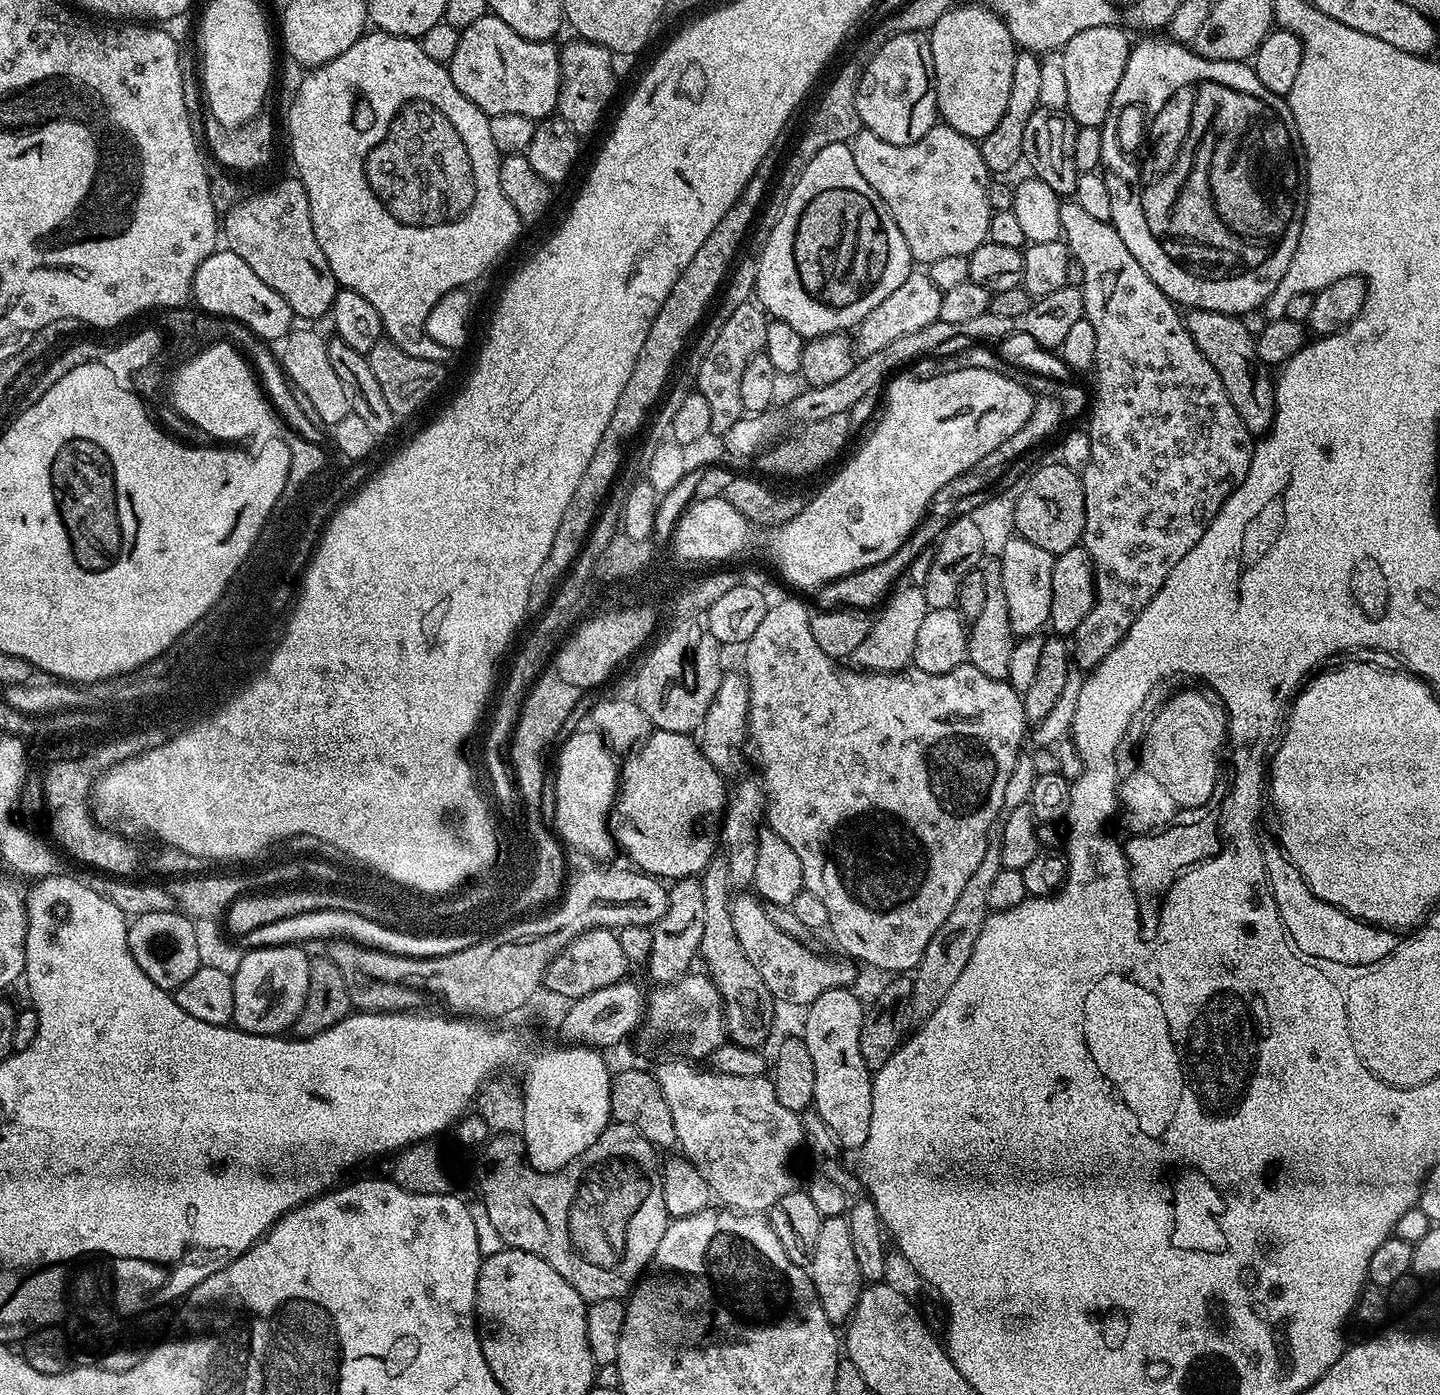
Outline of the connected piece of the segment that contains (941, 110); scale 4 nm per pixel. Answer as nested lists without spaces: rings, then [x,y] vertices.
[[[983,7],[948,9],[938,22],[927,33],[932,51],[932,78],[936,82],[936,111],[943,123],[949,124],[958,134],[977,142],[983,140],[998,121],[1006,114],[1006,98],[1010,98],[1010,78],[1014,78],[1014,62],[1016,61],[1016,43],[1010,38],[1010,30],[1002,22],[1002,18]]]

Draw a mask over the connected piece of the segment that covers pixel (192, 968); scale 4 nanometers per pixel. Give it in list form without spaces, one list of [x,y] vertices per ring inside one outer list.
[[[179,910],[135,917],[128,926],[128,945],[138,966],[146,970],[146,978],[160,988],[175,990],[202,967],[202,940],[197,925]]]

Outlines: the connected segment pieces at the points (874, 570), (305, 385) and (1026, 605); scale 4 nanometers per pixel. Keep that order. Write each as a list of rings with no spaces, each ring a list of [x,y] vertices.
[[[937,510],[929,511],[928,515],[921,520],[919,526],[910,534],[910,538],[906,538],[906,542],[902,542],[902,546],[898,546],[898,550],[894,550],[894,554],[890,554],[890,558],[886,558],[882,562],[878,562],[869,568],[858,570],[849,576],[840,576],[837,580],[831,580],[823,588],[819,589],[820,596],[819,607],[824,610],[831,610],[837,606],[843,606],[853,610],[872,610],[876,603],[879,605],[893,591],[896,579],[903,577],[907,573],[911,563],[917,558],[918,554],[931,549],[940,536],[948,527],[949,517],[944,517]]]
[[[296,326],[291,332],[286,333],[278,348],[278,359],[280,367],[284,369],[284,375],[288,377],[293,389],[302,397],[311,415],[321,425],[333,426],[351,413],[352,407],[350,398],[346,398],[346,389],[342,387],[342,381],[330,362],[325,337],[320,337],[312,328],[315,327]]]
[[[1015,534],[1004,544],[998,563],[1002,590],[1006,594],[1006,606],[1010,606],[1010,626],[1013,637],[1034,636],[1041,631],[1040,627],[1049,623],[1048,615],[1052,609],[1052,571],[1054,557],[1051,552],[1026,542]]]

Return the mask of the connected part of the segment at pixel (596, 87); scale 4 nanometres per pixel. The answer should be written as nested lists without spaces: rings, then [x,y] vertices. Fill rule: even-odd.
[[[572,38],[568,45],[560,48],[560,97],[556,107],[559,119],[566,121],[577,137],[585,138],[599,126],[604,116],[604,107],[612,100],[612,91],[616,88],[616,72],[612,69],[612,60],[613,53],[589,40]]]

